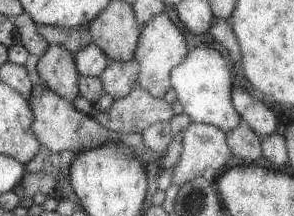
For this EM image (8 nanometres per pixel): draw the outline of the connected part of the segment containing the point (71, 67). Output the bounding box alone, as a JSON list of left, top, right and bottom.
[36,44,81,101]

